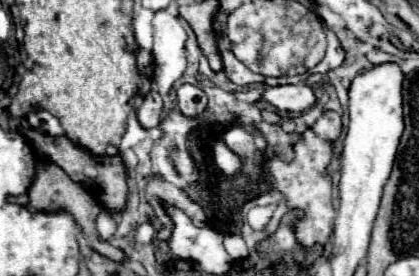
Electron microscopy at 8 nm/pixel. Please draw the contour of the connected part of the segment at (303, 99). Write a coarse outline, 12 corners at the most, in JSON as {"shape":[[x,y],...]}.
{"shape":[[309,85],[265,87],[263,99],[281,111],[307,111]]}

